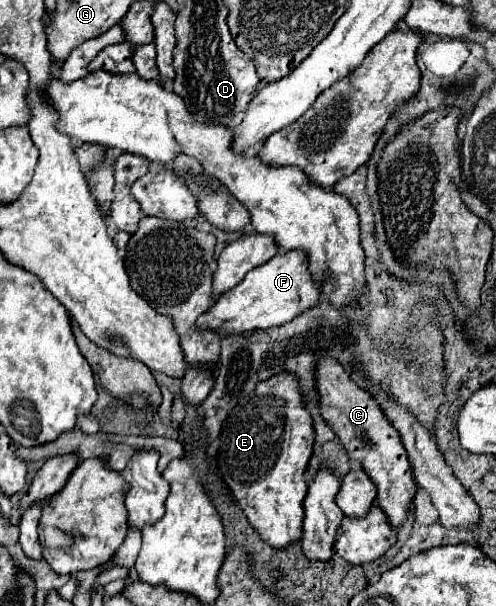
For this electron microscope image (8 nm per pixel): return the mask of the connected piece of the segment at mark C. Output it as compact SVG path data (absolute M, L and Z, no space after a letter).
M319 358L317 388L321 394L323 418L333 428L333 432L339 436L349 456L363 464L363 468L367 470L367 474L377 486L375 502L387 514L391 526L397 528L403 522L417 494L417 484L413 480L409 458L401 444L399 432L391 426L387 416L383 414L379 402L375 402L375 398L367 390L359 388L351 380L349 372L343 366L339 366L339 362L335 362L333 358Z

